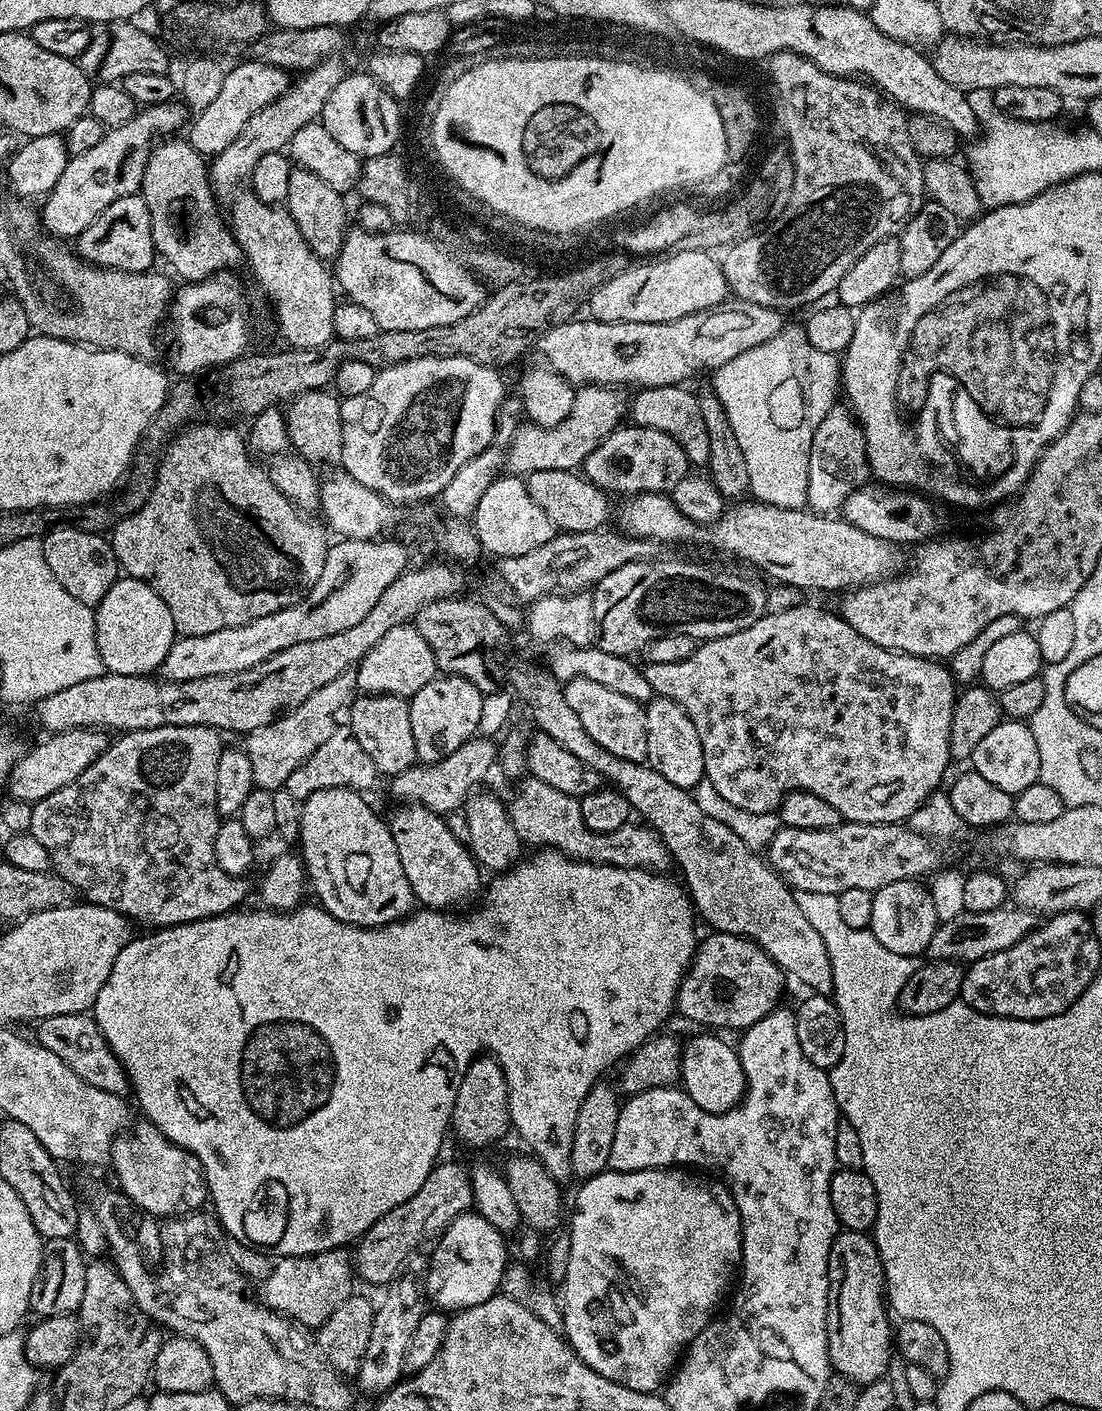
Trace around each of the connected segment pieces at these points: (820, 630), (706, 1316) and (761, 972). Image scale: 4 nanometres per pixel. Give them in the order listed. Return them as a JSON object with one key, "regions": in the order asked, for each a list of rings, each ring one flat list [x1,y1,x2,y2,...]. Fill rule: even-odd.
{"regions":[[[808,604,784,608,781,612,769,611,746,630,697,643,694,654,690,654,690,658,682,658,682,662,645,663,642,669,646,682,650,682,655,695,678,702,678,706,682,706,682,710,690,714,690,722,694,722,694,730,698,730,698,738,702,742,704,775,714,786,714,790,718,790,718,794,722,794,722,798,730,802,730,806,738,806,738,810,750,810,754,814,776,812,786,794,798,791,818,794,818,798,830,802,830,806,838,810,841,818,853,824,906,822,914,814,914,810,918,810,918,806,922,806,941,787,940,783,948,772,948,763,953,763,950,722,956,705,958,685,952,677,951,667,944,665,943,668,939,659,911,656,905,652,891,652,888,648,874,646,874,642,862,638,862,634,858,634,854,626,847,624,843,616,832,612,811,608]],[[679,1167,643,1168,637,1172,605,1170,590,1177,589,1180,583,1181,579,1187,580,1189,576,1192,576,1209,572,1212,572,1232,567,1233,568,1265,566,1266,566,1278,562,1285,564,1336,578,1354,578,1358,582,1358,582,1362,586,1362,586,1366,593,1368,598,1374,619,1384,630,1386,630,1390,655,1393,669,1379,670,1373,675,1369,682,1353,692,1340,698,1338,701,1330,712,1323,717,1315,716,1307,719,1306,720,1299,723,1298,724,1291,728,1288,728,1283,731,1280,733,1283,734,1277,737,1275,738,1265,742,1260,740,1254,742,1230,740,1229,738,1206,734,1202,731,1190,719,1179,709,1178,704,1174,693,1174,691,1171,681,1170]],[[715,930,707,933,709,936,699,941,696,946,696,954,692,963,688,965,680,989,676,992,676,1008,688,1020,696,1024,705,1024,708,1030,724,1030,720,1028,737,1028,743,1030,754,1026,766,1014,770,1014,781,1003,780,995,784,992,785,973,766,954,766,950,758,947,753,940,744,936,735,936]]]}

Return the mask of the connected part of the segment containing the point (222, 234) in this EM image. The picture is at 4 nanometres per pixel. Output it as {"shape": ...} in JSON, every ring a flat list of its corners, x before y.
{"shape":[[164,138,153,147,142,174,139,195,144,197,146,210,150,210,150,226,157,253,178,275,181,281,206,280,225,271,224,264,241,263,242,253,238,242,232,236,231,227,220,217,221,205,212,190,210,168,205,157,184,138]]}

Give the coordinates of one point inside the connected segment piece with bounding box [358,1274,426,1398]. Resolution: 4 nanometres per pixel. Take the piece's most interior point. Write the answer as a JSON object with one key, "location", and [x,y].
{"location":[396,1318]}

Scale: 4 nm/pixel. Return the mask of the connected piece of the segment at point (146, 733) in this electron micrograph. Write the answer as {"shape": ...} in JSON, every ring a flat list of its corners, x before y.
{"shape":[[201,724,194,726,158,726,157,728,147,728,137,732,126,732,119,737,121,740,113,739,109,743,108,749,95,760,70,786,62,786,50,798,42,798,37,804,32,805,32,826,31,833,42,846,46,846,48,863,51,871,68,882,72,889,80,892,85,901,90,904,104,906,110,910,116,910,118,914,128,917,129,921,140,924,152,924,153,929,159,930,173,924,189,924,195,920,205,920,211,916,222,916,225,912,230,912,241,907,244,899,249,899,250,884,248,888,247,879,244,876,231,876,218,866,214,858,214,834,218,830,221,817,216,811,216,791,214,782,218,775,218,758,222,751,221,733,215,728,207,728]]}

